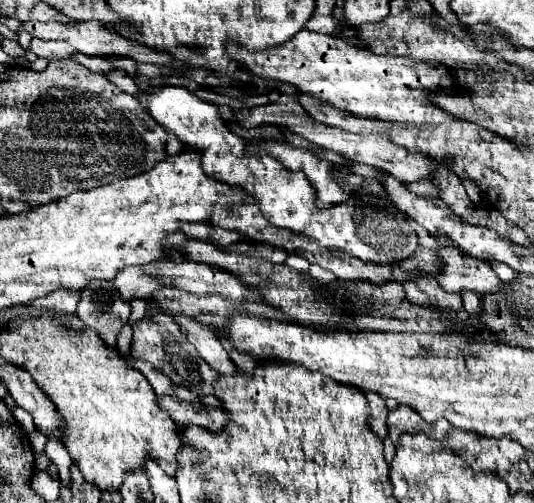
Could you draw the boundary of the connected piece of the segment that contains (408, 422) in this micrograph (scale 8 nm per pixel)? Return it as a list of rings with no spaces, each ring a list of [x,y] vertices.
[[[398,406],[394,412],[388,414],[388,432],[394,444],[404,430],[408,430],[408,434],[416,434],[416,430],[426,432],[428,424],[420,416],[416,416],[410,406]]]

